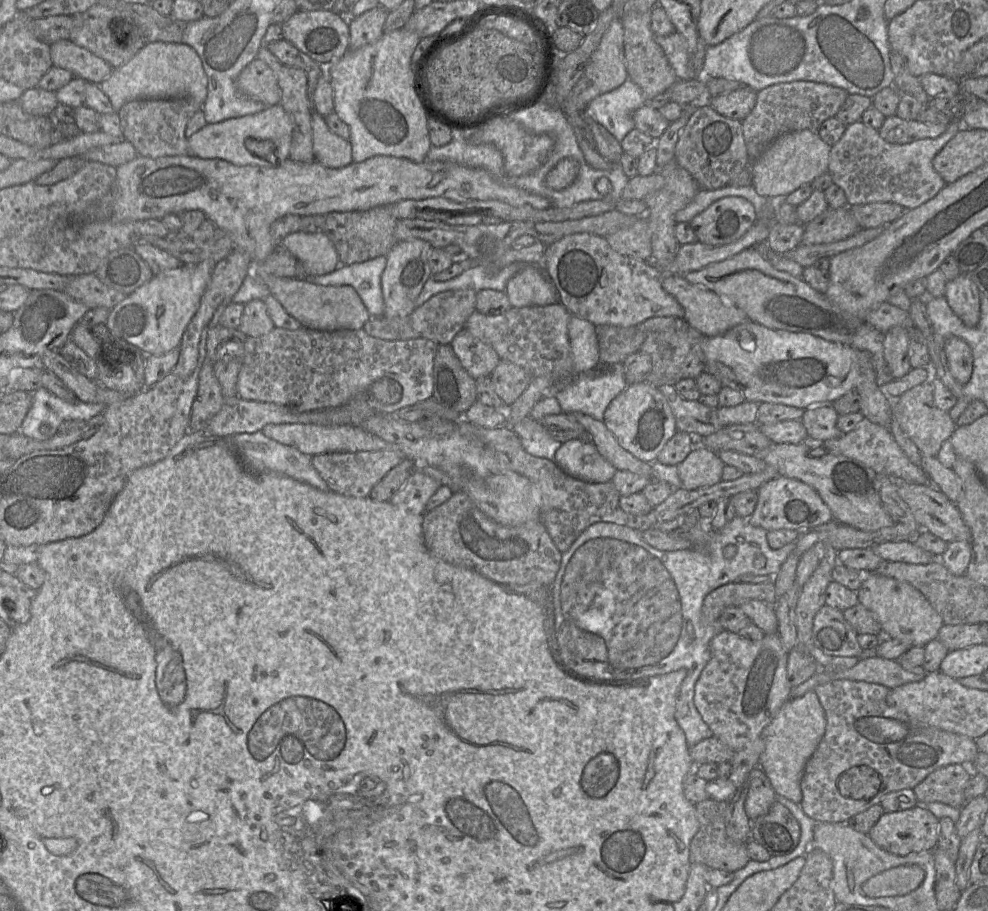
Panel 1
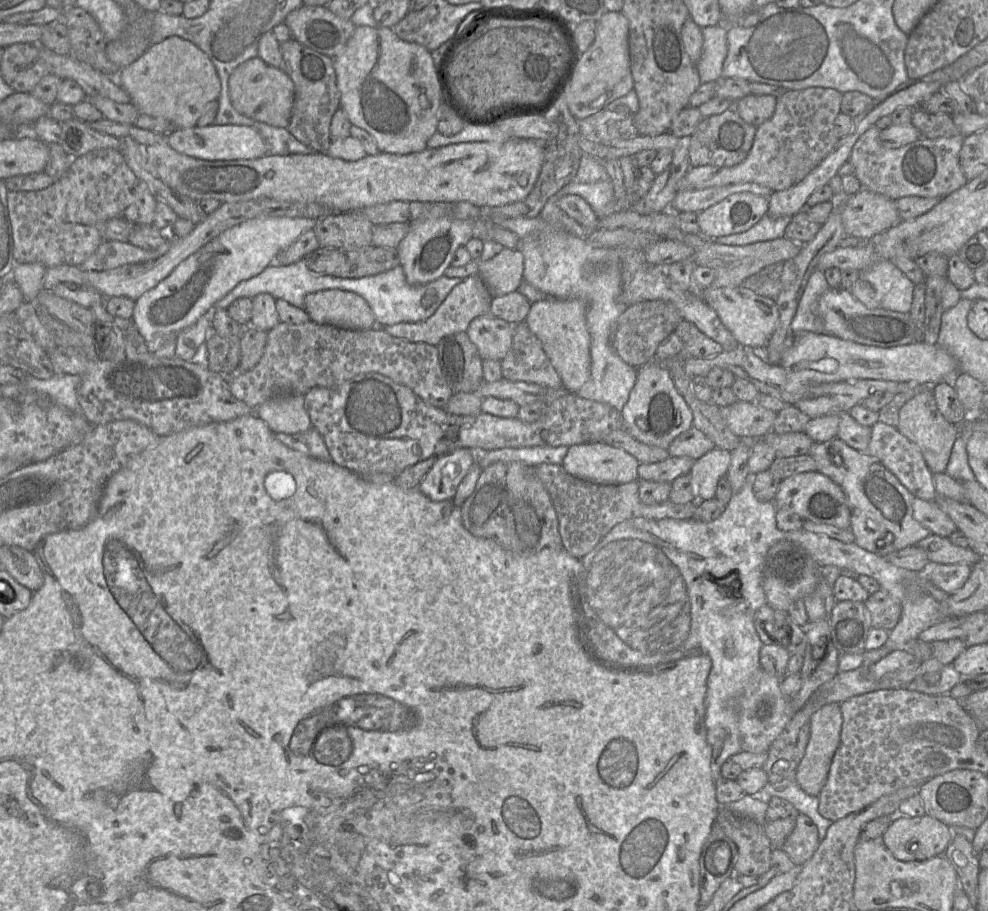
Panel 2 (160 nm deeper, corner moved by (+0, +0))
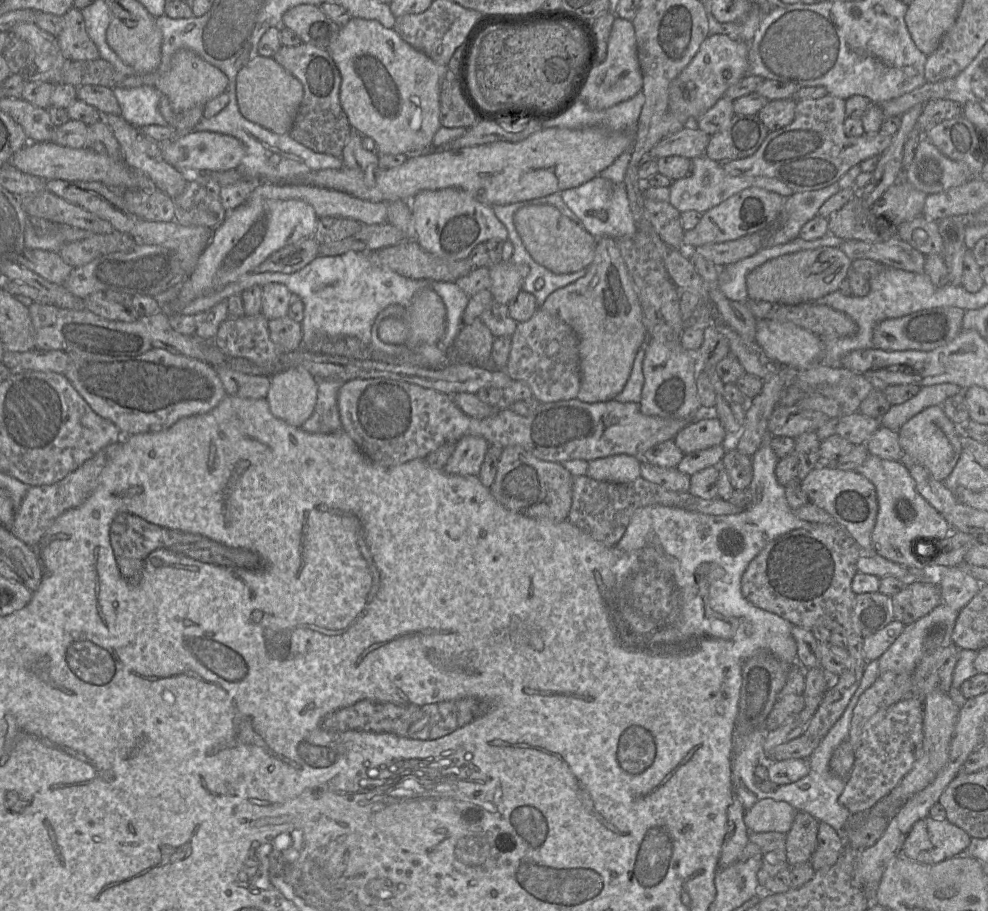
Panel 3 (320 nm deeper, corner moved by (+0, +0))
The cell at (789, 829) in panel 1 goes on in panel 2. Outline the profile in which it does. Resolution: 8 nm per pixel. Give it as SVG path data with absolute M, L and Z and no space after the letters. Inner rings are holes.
M799 813L795 828L784 842L781 850L795 865L803 866L813 856L820 843L817 826L807 815Z

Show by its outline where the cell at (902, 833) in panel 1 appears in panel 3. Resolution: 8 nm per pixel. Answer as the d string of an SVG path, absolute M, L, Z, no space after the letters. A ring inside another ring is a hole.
M928 817L917 821L907 835L901 855L918 863L936 864L963 857L971 837L947 820Z

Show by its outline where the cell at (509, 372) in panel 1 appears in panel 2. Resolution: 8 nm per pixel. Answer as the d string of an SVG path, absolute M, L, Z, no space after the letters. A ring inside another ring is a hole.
M526 322L515 326L513 341L501 361L503 378L552 388L563 386L562 380L543 350L541 341Z

